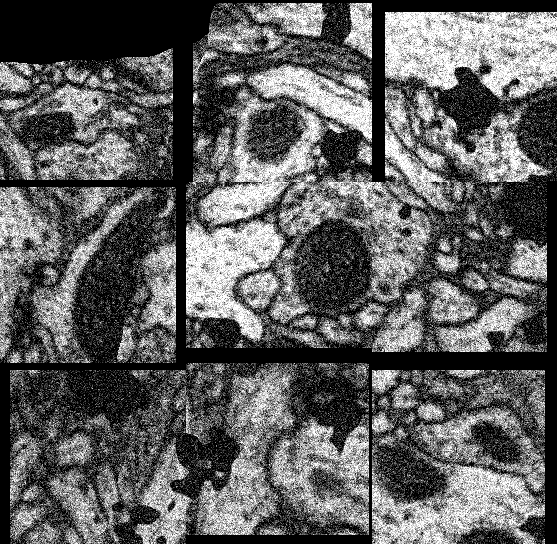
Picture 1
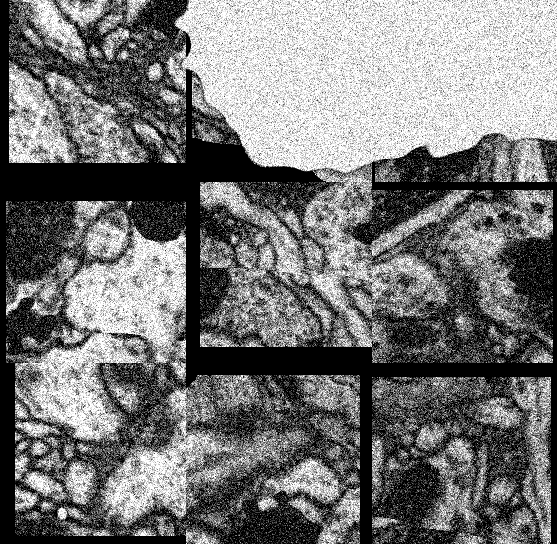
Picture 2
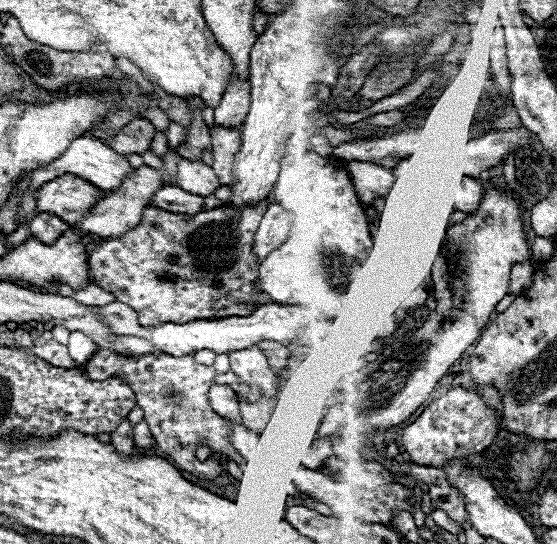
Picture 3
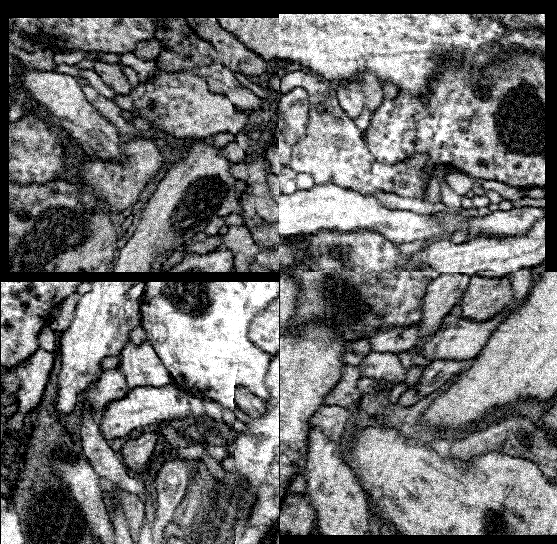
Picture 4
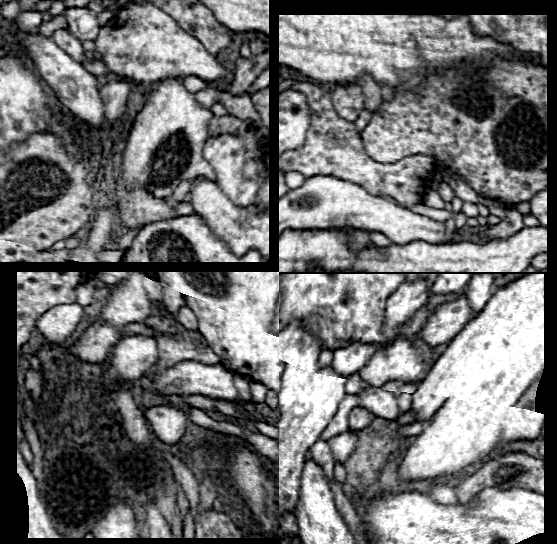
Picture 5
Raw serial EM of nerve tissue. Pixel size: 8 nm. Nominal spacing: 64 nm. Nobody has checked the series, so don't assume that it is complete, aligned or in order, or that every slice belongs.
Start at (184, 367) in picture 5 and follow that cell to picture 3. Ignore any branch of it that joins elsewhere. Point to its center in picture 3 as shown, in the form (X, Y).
(470, 157)

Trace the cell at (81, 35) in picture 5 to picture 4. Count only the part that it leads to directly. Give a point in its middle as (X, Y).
(110, 74)

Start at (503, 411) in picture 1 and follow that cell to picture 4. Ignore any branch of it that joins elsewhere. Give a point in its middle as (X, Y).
(517, 437)

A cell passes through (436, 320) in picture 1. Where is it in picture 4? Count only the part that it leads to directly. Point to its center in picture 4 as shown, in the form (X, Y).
(485, 298)

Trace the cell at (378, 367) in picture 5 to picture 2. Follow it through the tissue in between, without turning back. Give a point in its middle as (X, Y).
(314, 477)

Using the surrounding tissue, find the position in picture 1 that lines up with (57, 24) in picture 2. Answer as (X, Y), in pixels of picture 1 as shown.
(290, 91)

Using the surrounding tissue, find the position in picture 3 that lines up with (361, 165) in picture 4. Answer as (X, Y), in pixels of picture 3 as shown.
(142, 377)

